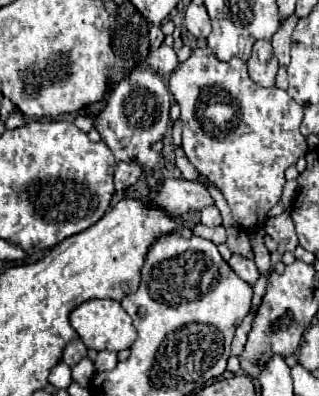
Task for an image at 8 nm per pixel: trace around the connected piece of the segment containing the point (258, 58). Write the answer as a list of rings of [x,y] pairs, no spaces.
[[[260,40],[254,44],[252,58],[248,60],[248,72],[256,84],[260,84],[264,88],[274,86],[276,72],[278,72],[278,60],[276,60],[272,44],[268,40]]]

